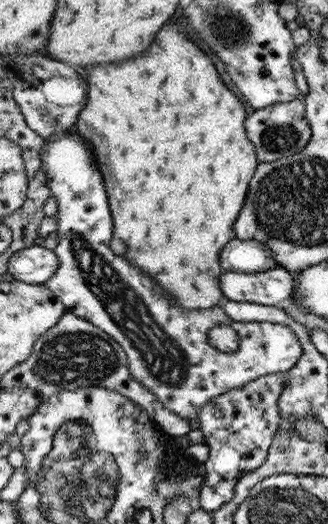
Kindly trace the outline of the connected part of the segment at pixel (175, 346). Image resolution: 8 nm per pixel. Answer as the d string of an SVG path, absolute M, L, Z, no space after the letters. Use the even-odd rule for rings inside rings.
M68 131L62 135L55 135L53 139L48 140L43 151L45 169L51 179L53 195L60 202L60 213L56 215L60 221L59 229L56 231L60 240L55 250L61 258L61 268L47 285L65 301L68 312L93 322L121 343L129 354L134 378L157 394L161 406L165 405L166 409L185 420L196 418L199 411L219 395L244 388L263 376L286 373L290 368L294 368L297 361L304 356L304 349L295 332L288 327L272 322L234 321L219 306L202 311L186 311L182 306L171 302L167 293L158 287L158 283L150 274L114 251L111 243L116 236L117 227L106 180L92 146L81 137L79 131L77 133L72 135L72 132ZM218 325L228 325L236 331L240 339L236 352L222 352L210 345L208 331Z

